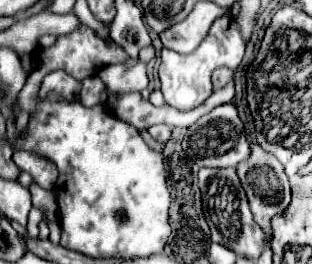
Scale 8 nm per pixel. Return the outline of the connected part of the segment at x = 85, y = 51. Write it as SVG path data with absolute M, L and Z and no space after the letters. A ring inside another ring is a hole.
M80 26L78 30L74 30L74 32L66 34L66 36L60 36L54 46L42 48L40 52L34 54L36 68L34 68L32 74L28 76L24 88L20 90L20 94L18 94L18 104L20 104L22 110L26 110L26 112L30 114L32 108L34 108L34 98L36 98L36 94L38 94L38 84L40 84L42 78L44 78L48 72L52 72L52 70L62 68L62 70L66 70L70 76L74 76L76 80L84 80L86 76L98 74L98 70L102 68L102 64L104 64L104 66L108 66L108 64L120 64L120 62L124 62L126 58L128 58L128 54L126 54L126 50L124 50L122 46L118 46L116 42L104 42L102 38L96 36L96 32L94 32L92 28L88 28L88 26L82 28L82 26Z

